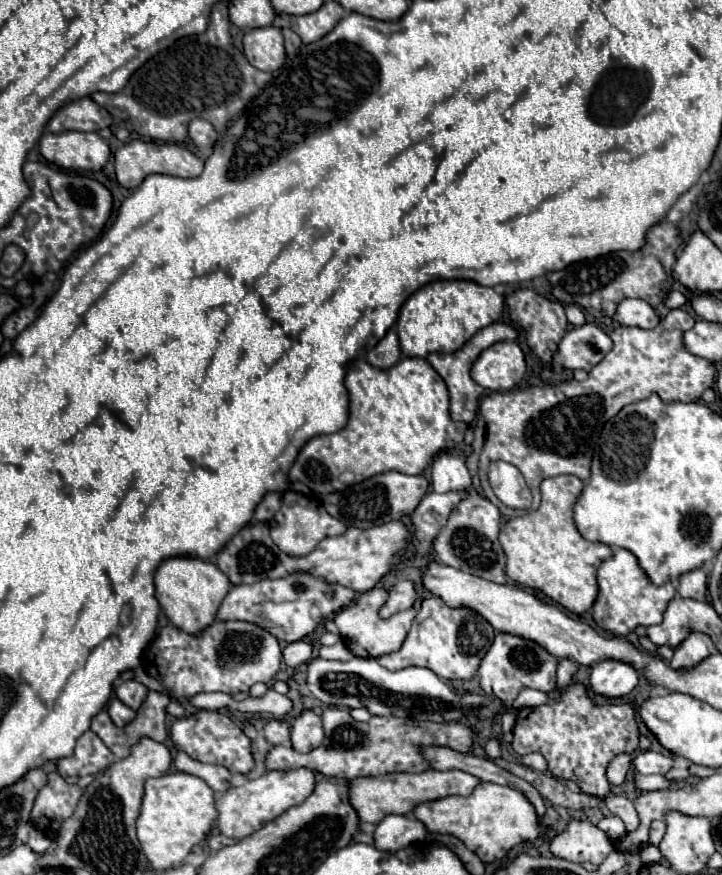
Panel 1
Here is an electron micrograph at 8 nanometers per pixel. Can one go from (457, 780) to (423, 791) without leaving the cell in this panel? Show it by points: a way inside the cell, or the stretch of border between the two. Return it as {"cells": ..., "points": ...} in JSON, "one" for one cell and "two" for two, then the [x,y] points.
{"cells":"one","points":[[438,783]]}

